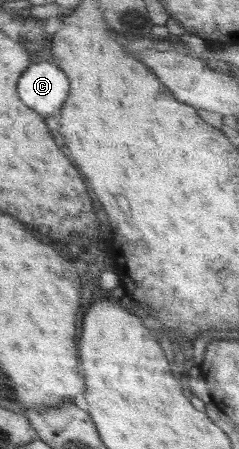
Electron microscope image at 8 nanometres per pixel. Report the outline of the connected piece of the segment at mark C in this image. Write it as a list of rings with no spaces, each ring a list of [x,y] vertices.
[[[34,60],[34,65],[29,65],[28,69],[24,70],[24,75],[20,76],[20,81],[18,81],[18,95],[20,99],[30,107],[34,109],[36,113],[40,115],[50,115],[58,113],[58,109],[62,107],[66,95],[68,95],[68,85],[69,81],[64,71],[60,71],[58,67],[46,63],[46,61]]]

